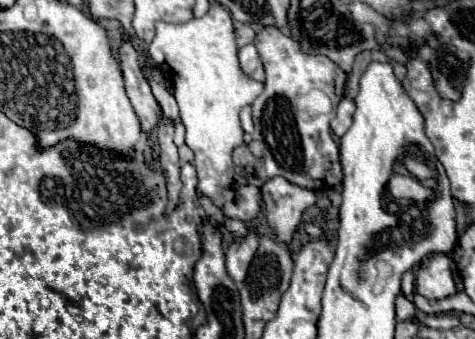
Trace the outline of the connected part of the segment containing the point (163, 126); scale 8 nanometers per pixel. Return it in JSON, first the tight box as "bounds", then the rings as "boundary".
{"bounds":[159,115,179,213],"boundary":[[[165,115],[159,121],[159,165],[167,177],[167,213],[177,205],[177,189],[179,189],[179,153],[173,143],[173,121]]]}

